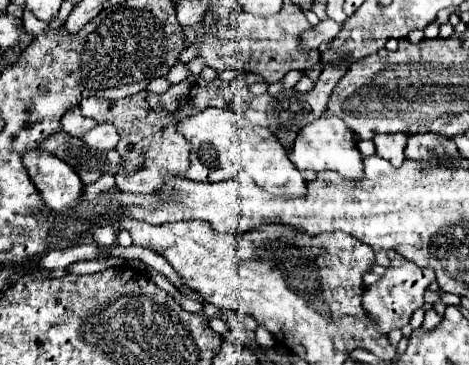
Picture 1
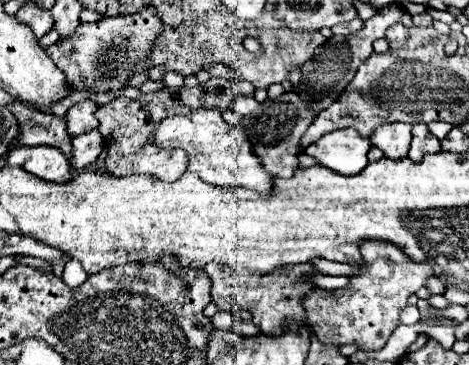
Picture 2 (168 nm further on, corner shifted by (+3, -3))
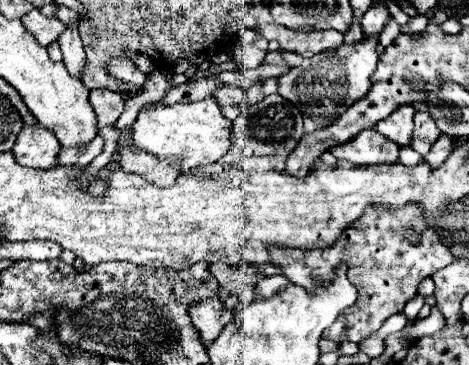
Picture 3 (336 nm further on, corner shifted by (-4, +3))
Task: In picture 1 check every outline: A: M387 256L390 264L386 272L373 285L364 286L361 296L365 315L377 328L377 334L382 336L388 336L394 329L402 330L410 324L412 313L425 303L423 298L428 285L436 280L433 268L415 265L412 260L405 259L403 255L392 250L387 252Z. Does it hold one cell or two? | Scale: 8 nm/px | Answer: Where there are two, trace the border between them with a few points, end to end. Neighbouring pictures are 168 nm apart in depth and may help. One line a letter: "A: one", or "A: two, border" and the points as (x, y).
A: one

